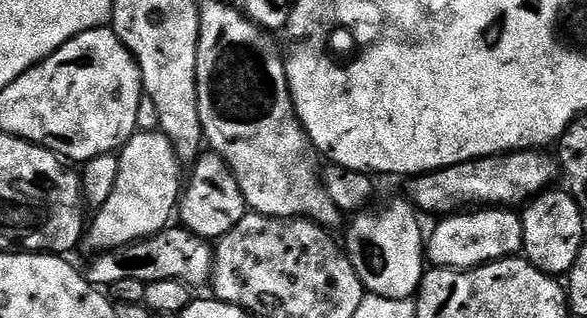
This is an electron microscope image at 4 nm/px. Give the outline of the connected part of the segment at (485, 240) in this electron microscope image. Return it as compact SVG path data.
M475 207L470 211L456 211L444 216L435 225L432 233L425 237L425 257L432 266L441 269L476 269L502 257L513 257L523 253L523 219L511 207Z

